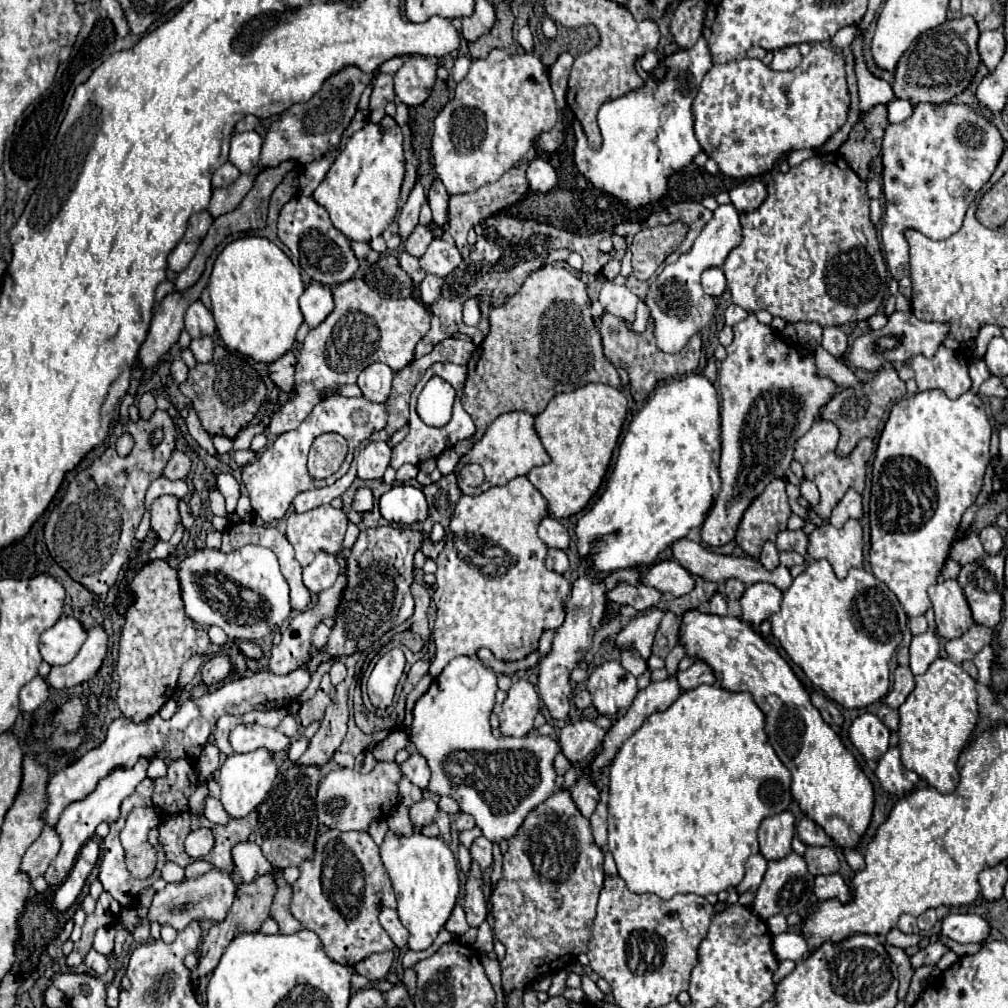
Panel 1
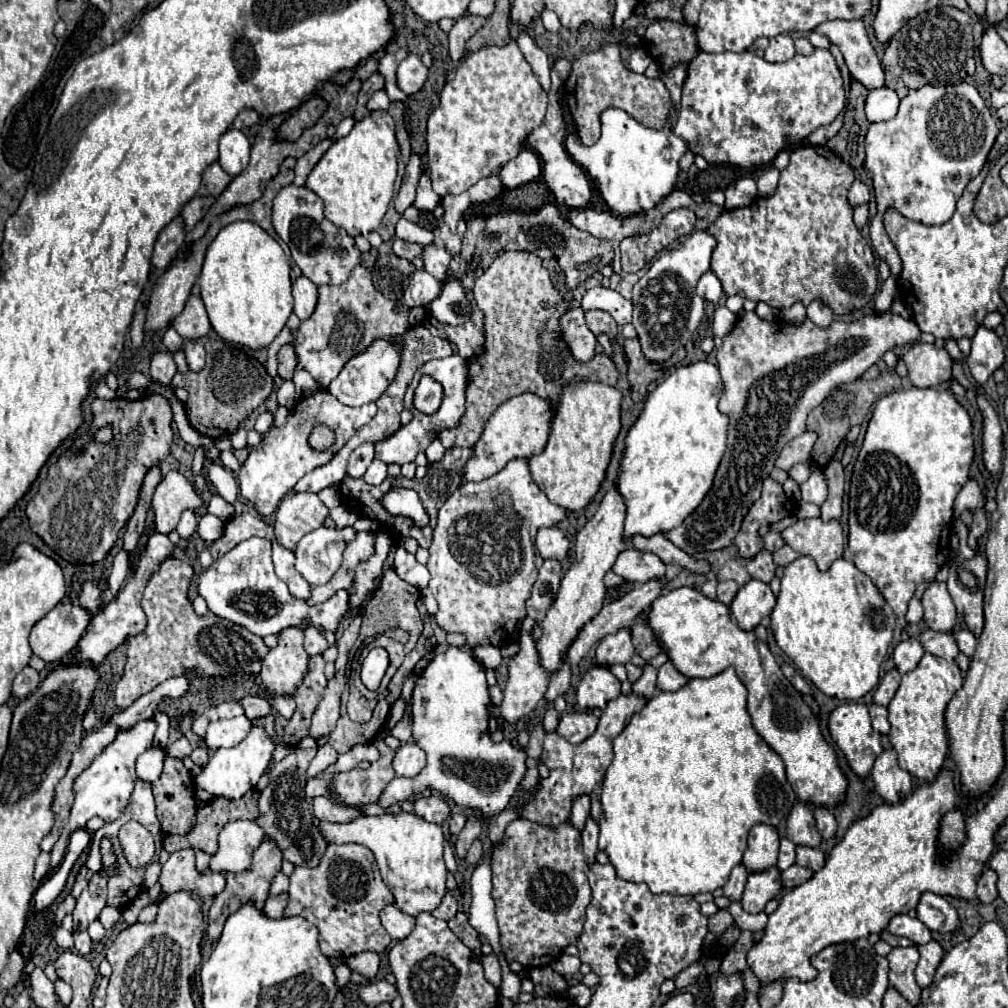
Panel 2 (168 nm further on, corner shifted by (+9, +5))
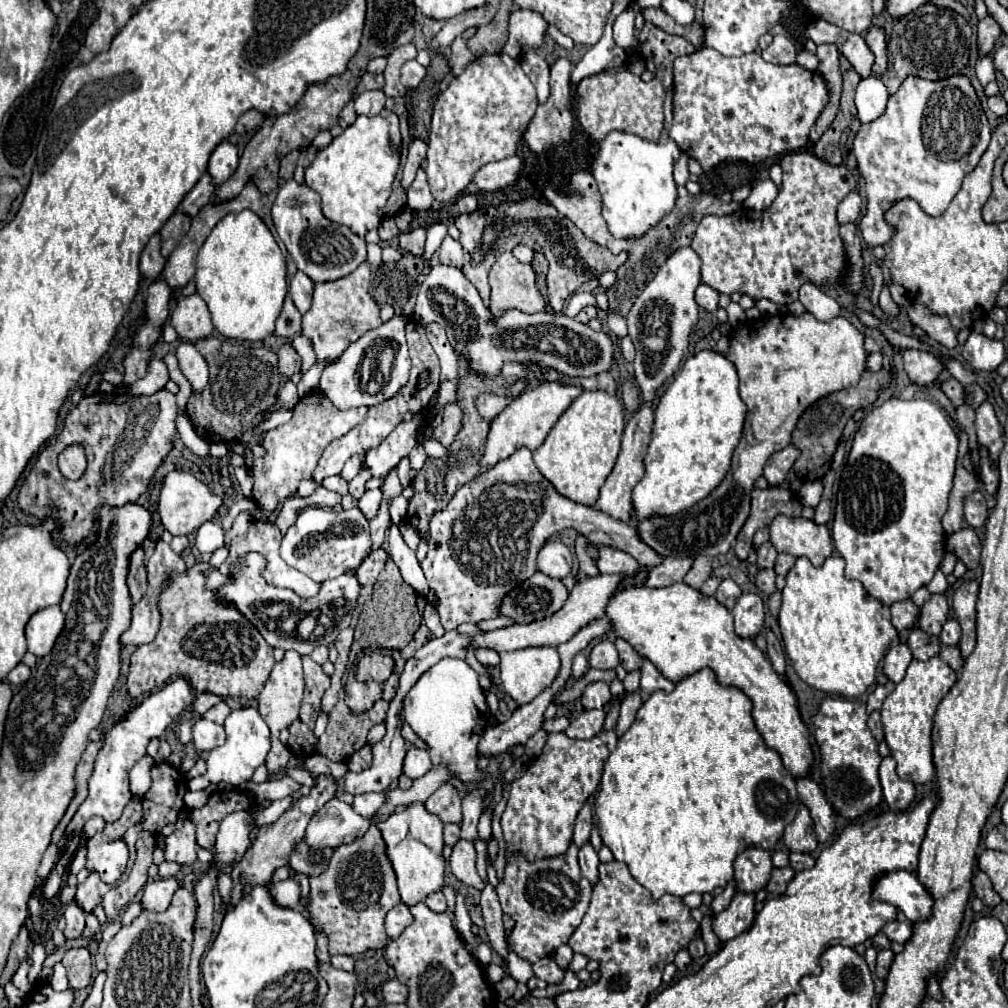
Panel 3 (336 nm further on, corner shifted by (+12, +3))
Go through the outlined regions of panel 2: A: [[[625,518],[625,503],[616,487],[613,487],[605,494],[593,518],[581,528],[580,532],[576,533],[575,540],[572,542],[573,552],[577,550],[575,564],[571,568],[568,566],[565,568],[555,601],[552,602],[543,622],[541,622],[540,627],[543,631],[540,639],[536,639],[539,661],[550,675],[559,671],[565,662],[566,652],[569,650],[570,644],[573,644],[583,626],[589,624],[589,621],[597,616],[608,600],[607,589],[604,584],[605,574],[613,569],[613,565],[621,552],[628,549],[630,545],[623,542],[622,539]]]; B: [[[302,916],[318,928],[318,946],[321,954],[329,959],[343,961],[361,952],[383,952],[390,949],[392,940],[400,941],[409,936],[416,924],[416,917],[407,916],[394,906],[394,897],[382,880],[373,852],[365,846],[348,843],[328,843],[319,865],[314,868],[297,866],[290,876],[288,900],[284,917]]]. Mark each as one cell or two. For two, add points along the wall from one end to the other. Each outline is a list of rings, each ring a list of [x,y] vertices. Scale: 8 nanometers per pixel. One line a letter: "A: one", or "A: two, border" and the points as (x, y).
A: one
B: two, border (393, 903), (388, 903), (378, 914), (382, 927), (392, 939)

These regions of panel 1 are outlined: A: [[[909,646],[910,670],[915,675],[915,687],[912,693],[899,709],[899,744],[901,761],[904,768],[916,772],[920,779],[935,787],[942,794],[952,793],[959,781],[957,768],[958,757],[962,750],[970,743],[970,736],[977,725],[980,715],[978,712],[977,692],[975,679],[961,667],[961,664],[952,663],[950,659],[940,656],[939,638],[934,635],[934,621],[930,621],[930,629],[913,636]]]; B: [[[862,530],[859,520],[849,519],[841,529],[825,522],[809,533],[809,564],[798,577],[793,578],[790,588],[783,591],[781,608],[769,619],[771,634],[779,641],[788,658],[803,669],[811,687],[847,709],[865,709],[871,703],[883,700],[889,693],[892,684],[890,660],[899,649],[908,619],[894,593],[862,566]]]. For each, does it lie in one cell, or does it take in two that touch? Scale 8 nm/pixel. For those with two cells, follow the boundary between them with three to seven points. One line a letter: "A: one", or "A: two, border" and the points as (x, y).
A: two, border (938, 656), (923, 672), (915, 675)
B: two, border (810, 560), (825, 559), (833, 573), (839, 578), (844, 577), (851, 567), (861, 566)

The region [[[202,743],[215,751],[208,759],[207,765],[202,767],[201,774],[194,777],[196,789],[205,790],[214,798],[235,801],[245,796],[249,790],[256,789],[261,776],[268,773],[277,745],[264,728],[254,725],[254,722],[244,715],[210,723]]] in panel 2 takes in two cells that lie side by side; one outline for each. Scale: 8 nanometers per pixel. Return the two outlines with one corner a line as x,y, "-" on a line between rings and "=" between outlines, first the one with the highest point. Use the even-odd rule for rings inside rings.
247,716
219,719
209,724
202,743
209,749
231,748
245,739
254,722
=
253,725
248,736
238,746
231,748
219,748
208,759
207,765
202,767
201,774
194,777
196,789
202,789
214,798
227,798
227,800
239,800
251,789
256,789
263,774
268,773
277,742
270,738
261,726

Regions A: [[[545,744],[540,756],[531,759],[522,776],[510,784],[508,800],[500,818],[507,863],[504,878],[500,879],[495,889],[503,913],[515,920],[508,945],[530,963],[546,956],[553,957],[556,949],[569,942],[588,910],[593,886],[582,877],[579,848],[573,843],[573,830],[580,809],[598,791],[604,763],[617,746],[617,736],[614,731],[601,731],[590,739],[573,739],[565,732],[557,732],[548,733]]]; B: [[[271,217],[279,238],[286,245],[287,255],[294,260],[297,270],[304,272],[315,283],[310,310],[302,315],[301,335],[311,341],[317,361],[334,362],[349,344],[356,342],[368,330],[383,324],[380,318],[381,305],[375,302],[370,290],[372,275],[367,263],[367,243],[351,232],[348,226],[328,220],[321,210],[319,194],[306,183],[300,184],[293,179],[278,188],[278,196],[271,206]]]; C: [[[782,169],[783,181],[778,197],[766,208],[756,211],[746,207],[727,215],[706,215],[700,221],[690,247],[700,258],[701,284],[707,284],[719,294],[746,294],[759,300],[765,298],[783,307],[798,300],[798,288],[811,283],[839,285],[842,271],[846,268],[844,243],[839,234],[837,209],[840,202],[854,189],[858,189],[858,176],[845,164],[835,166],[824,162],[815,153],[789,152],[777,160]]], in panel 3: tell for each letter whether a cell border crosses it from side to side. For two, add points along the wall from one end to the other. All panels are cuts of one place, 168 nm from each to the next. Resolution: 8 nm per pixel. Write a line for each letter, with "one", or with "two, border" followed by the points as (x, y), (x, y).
A: two, border (572, 842), (561, 854), (533, 861), (526, 860), (518, 852), (507, 853)
B: two, border (366, 261), (362, 261), (342, 277), (315, 283)
C: one

